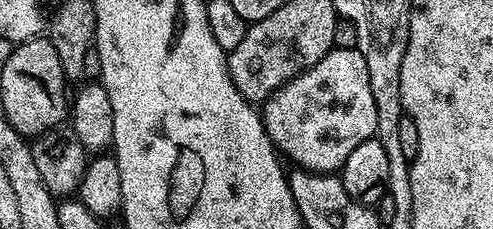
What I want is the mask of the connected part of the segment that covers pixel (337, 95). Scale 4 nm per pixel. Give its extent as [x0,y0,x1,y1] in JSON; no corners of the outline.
[260,47,378,173]

